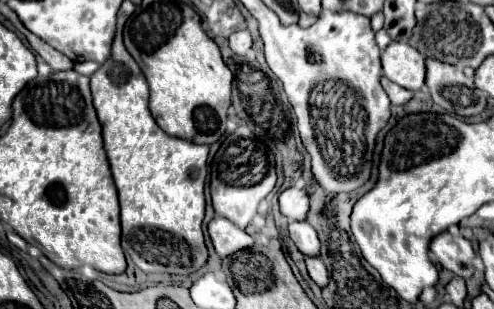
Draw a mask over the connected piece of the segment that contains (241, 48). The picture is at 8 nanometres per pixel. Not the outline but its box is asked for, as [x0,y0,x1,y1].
[228,31,252,55]

